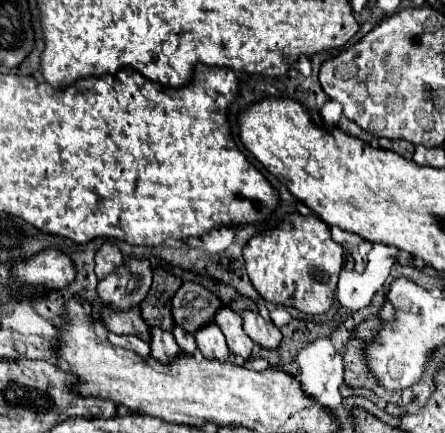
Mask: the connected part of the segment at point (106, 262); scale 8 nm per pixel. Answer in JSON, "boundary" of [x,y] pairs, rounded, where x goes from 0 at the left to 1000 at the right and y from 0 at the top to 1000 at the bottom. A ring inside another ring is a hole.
{"boundary":[[[236,559],[213,587],[213,633],[218,633],[218,642],[236,642],[267,610],[276,610],[276,591],[272,591],[267,573],[258,564]]]}

